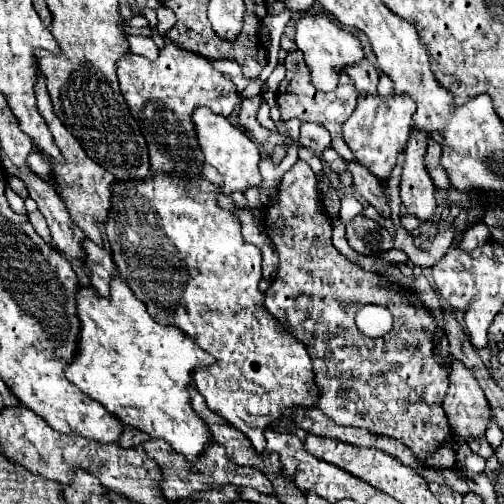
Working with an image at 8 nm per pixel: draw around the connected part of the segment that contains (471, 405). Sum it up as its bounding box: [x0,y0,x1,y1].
[442,358,492,440]

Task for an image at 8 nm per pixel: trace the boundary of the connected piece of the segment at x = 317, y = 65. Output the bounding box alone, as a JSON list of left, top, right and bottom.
[294,14,364,92]

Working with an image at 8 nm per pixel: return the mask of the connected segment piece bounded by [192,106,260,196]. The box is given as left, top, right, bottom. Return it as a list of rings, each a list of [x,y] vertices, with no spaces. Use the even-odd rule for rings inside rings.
[[[200,106],[192,114],[194,130],[196,130],[196,140],[200,146],[200,152],[206,160],[206,164],[214,166],[222,178],[224,186],[222,192],[230,196],[232,192],[244,192],[250,186],[260,186],[260,172],[258,172],[258,162],[260,162],[260,150],[256,148],[256,142],[238,126],[230,124],[228,118],[214,114],[210,108]]]

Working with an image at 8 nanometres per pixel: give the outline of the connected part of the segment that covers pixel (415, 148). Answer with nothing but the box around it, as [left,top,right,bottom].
[400,128,436,224]

